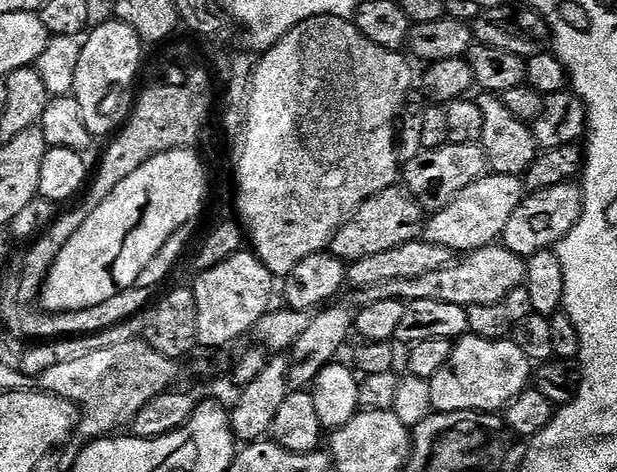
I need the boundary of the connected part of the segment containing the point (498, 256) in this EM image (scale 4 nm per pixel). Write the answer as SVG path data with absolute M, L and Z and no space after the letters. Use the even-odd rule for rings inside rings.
M496 242L460 255L454 263L442 269L437 278L439 281L436 282L434 291L440 300L464 306L502 304L513 289L524 287L527 265L524 257L513 254L513 250L504 248L502 243Z

